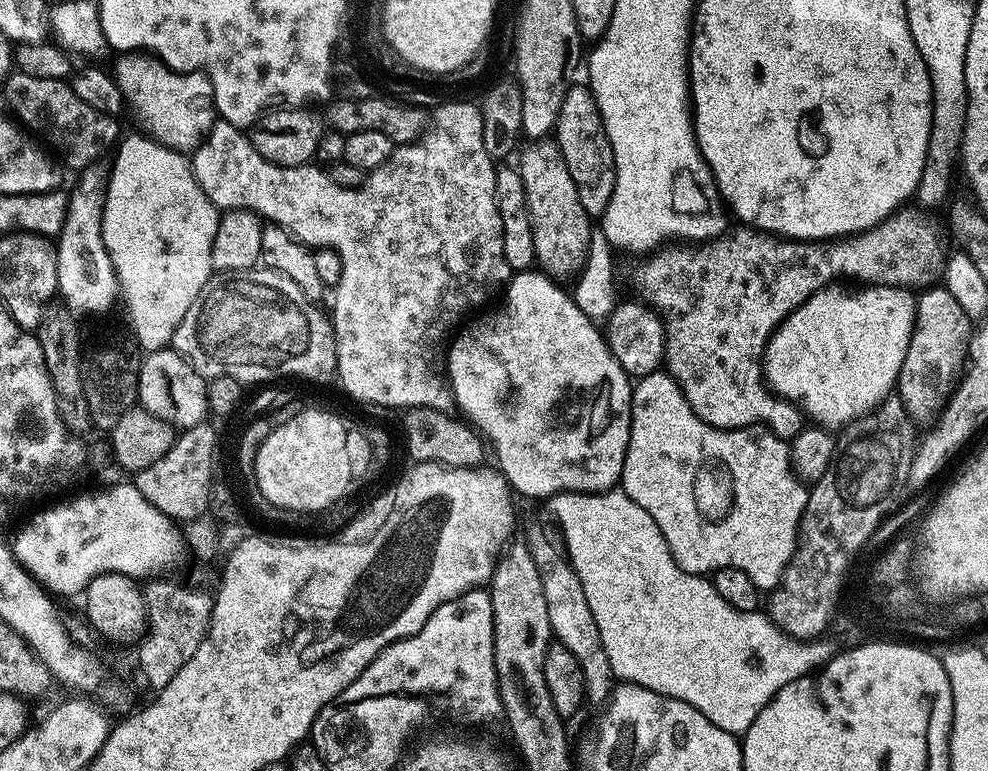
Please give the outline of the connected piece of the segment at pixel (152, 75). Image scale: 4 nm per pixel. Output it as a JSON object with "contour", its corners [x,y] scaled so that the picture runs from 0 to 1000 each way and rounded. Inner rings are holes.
{"contour":[[[138,67],[124,69],[114,89],[127,136],[153,180],[181,197],[201,192],[220,154],[216,109],[204,91],[177,93],[161,74]]]}

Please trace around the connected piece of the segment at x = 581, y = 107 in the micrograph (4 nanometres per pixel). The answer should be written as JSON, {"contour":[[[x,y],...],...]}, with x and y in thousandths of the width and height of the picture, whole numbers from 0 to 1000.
{"contour":[[[583,109],[580,114],[579,110],[572,113],[561,167],[561,185],[573,210],[573,220],[577,220],[577,231],[581,231],[589,272],[593,272],[597,283],[607,283],[610,281],[613,267],[617,267],[617,257],[621,252],[623,211],[611,154],[605,143],[605,132],[598,113],[588,109]]]}

